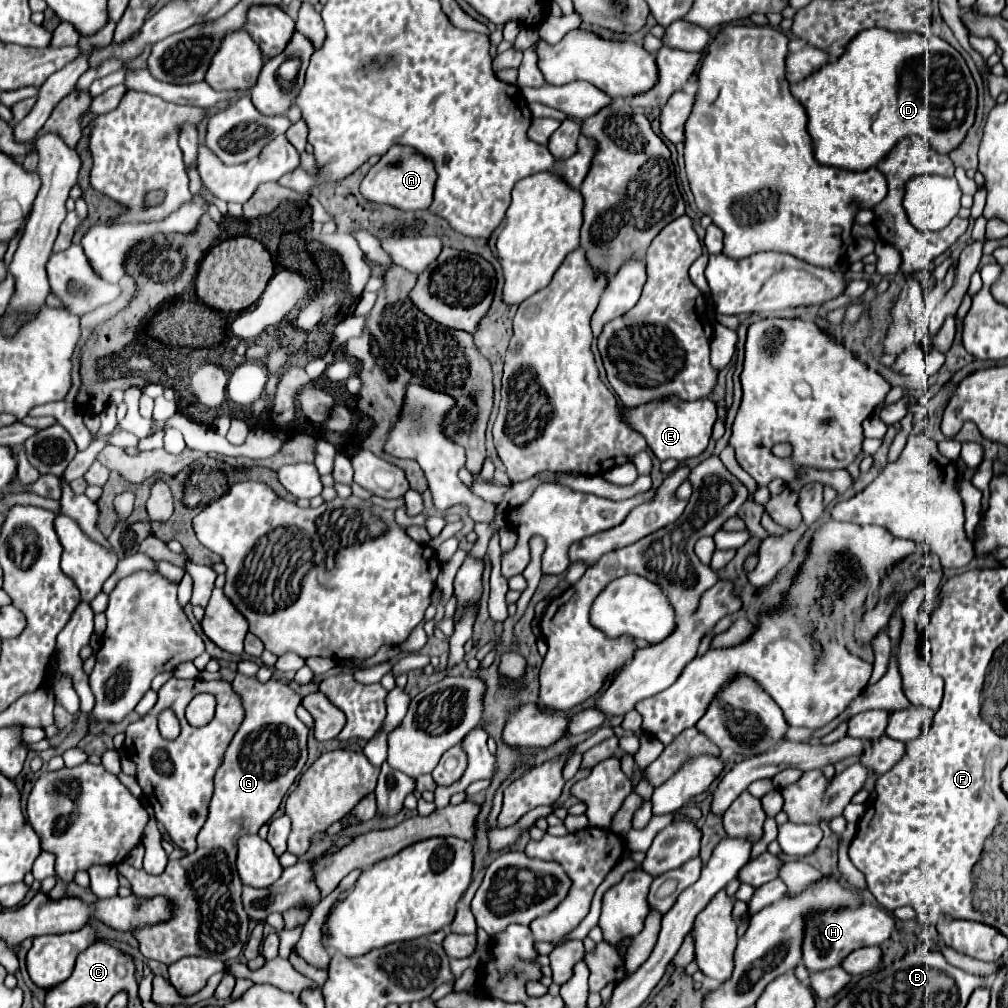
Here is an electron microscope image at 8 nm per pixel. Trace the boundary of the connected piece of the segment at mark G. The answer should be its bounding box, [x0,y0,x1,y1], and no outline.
[118,674,308,964]

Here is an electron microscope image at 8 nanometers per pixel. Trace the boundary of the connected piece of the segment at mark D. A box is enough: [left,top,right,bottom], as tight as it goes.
[790,28,976,170]

